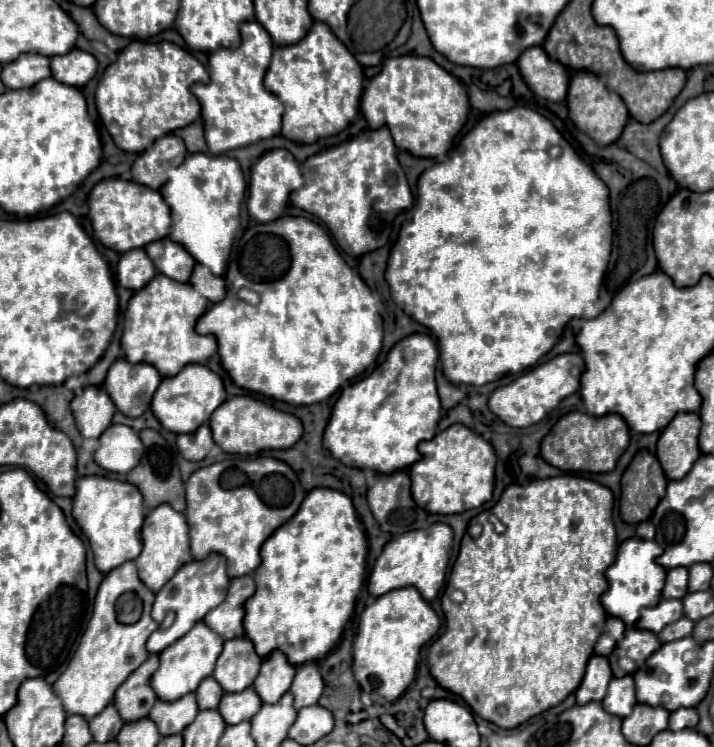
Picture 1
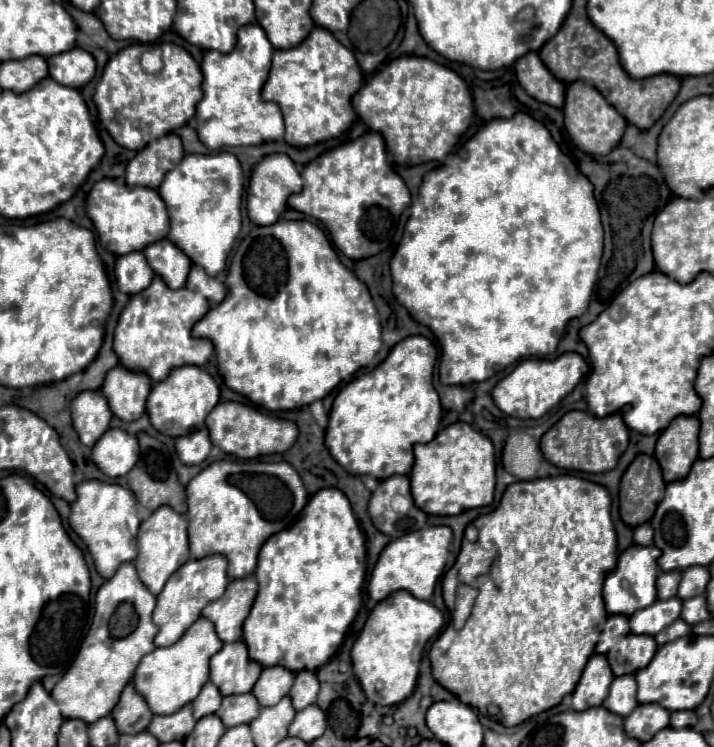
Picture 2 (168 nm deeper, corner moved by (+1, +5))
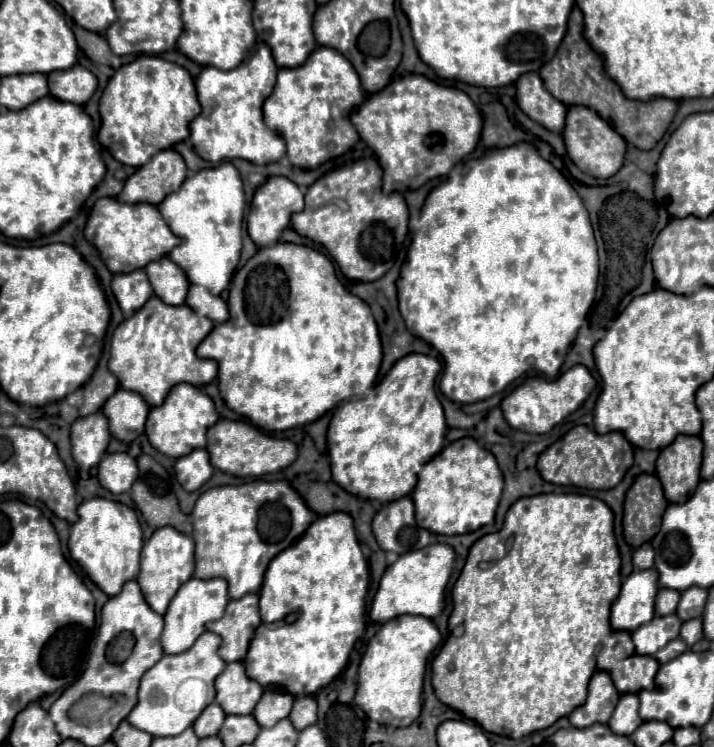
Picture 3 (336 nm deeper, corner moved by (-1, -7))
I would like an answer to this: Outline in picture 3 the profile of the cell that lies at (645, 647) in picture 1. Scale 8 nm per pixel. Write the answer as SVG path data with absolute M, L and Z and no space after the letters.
M633 654L625 660L619 662L619 666L615 670L611 670L611 678L615 688L625 694L625 692L633 692L633 690L643 690L643 688L651 688L655 672L659 670L659 662L653 656L639 656Z

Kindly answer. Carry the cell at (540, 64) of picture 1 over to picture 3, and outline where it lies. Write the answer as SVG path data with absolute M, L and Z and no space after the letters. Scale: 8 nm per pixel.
M527 72L517 80L517 104L519 108L545 126L547 130L561 132L563 120L567 114L567 106L555 100L543 86L543 80L537 72Z

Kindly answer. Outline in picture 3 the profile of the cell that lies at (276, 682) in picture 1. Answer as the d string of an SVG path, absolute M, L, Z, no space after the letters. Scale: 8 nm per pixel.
M267 690L259 704L253 710L253 716L259 720L259 726L269 728L273 724L277 724L279 720L287 718L291 712L291 704L295 702L295 696L291 696L289 692L281 692L281 690Z

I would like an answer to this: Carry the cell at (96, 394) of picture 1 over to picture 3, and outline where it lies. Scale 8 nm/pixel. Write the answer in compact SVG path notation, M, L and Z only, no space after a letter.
M101 412L75 420L71 426L71 446L75 462L81 468L97 466L105 456L109 438L109 424Z

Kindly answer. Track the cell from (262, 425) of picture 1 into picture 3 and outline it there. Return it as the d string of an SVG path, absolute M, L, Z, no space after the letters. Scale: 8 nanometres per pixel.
M221 418L207 430L207 450L211 456L211 464L223 472L241 476L241 478L255 478L263 474L279 472L287 468L297 458L297 446L291 440L273 438L249 422L243 420L225 420Z

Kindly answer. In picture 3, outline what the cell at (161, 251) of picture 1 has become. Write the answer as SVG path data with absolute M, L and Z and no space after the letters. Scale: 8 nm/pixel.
M167 256L151 262L145 266L145 272L151 280L151 286L155 294L165 302L165 304L185 304L187 290L189 290L189 280L185 272Z

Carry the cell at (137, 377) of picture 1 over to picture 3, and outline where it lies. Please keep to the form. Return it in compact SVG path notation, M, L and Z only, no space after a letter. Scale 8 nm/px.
M119 388L103 406L103 414L109 418L111 434L123 442L131 442L145 430L149 404L137 392Z

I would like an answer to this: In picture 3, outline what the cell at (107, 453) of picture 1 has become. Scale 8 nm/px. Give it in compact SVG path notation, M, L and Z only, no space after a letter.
M127 452L107 454L99 464L99 482L113 494L127 492L131 484L137 480L137 476L137 460L131 458Z

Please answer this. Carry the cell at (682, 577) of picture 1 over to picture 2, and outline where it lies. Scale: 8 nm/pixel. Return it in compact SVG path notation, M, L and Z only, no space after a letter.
M673 570L673 572L661 572L657 576L657 596L661 600L677 596L679 582L681 582L681 572L677 572L677 570Z

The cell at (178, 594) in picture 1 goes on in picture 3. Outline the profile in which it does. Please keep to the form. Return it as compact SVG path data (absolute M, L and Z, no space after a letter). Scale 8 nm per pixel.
M191 578L191 580L187 580L177 590L177 594L173 596L173 600L169 602L169 608L165 612L165 628L161 634L163 652L165 654L181 654L187 648L191 648L191 644L205 632L205 624L211 620L219 620L219 616L223 616L227 602L229 602L229 594L227 594L227 582L223 578L209 578L209 580Z

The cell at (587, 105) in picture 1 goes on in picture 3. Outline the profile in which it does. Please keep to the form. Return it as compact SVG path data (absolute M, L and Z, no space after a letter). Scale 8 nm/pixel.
M569 106L563 138L565 138L569 158L575 162L575 166L595 178L609 178L623 164L627 142L609 126L607 120L603 120L595 110L587 106Z

